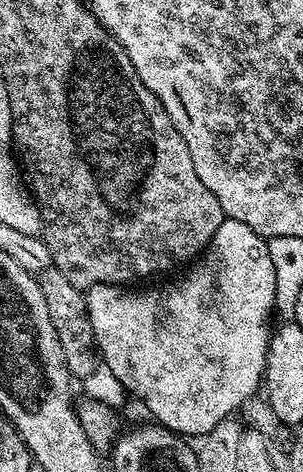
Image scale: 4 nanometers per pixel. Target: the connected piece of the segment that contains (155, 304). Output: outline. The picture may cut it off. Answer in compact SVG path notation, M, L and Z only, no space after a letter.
M228 219L222 223L219 231L215 231L215 235L211 239L209 246L206 247L205 252L196 258L184 270L184 273L185 277L179 278L174 285L163 286L162 289L96 285L85 293L85 302L87 303L87 315L91 319L91 327L97 340L97 352L100 360L103 362L103 365L105 361L104 368L111 375L115 375L115 379L119 379L119 383L123 383L126 394L130 398L138 397L145 404L146 411L153 416L150 418L156 424L163 426L164 429L170 429L173 433L182 434L189 439L194 439L193 437L201 439L204 438L206 433L210 433L219 423L230 420L236 414L233 412L244 401L251 400L256 393L258 396L259 390L262 388L263 378L265 376L265 360L267 359L269 339L271 336L269 316L271 319L275 313L276 277L266 238L259 236L255 231L251 231L251 227L247 227L247 223L239 223L238 221Z

